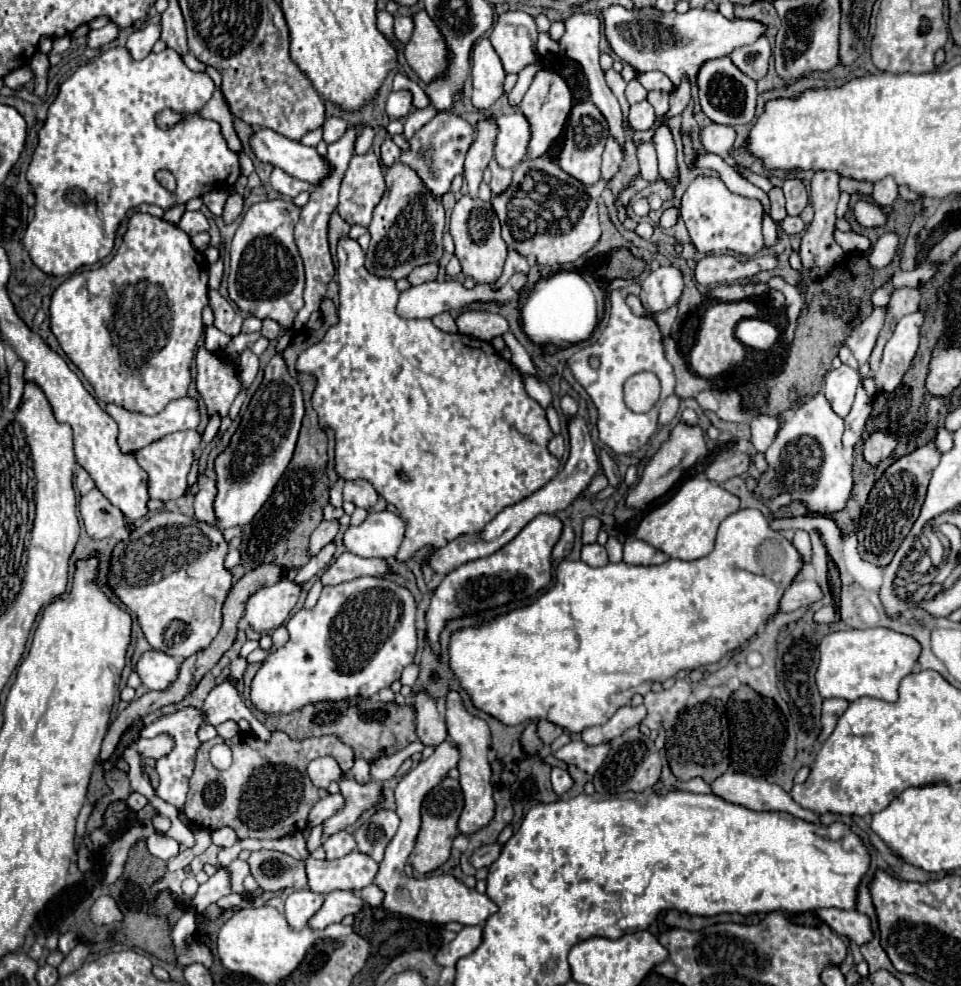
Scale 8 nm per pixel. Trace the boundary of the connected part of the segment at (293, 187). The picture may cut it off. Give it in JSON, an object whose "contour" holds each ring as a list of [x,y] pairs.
{"contour":[[[273,169],[271,173],[271,187],[275,191],[279,191],[285,197],[297,197],[301,191],[311,189],[311,185],[307,185],[305,181],[299,181],[291,175],[287,175],[283,169]]]}

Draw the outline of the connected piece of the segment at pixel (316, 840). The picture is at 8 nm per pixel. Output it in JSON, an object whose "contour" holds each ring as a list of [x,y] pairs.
{"contour":[[[320,824],[312,828],[311,837],[309,837],[309,841],[306,841],[307,851],[311,854],[315,849],[321,847],[323,843],[323,825]]]}

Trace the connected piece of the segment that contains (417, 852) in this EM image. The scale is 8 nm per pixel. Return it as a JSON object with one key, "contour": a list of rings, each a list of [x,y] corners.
{"contour":[[[445,777],[437,787],[431,789],[431,793],[425,797],[423,807],[421,807],[421,831],[415,843],[415,849],[409,857],[413,869],[419,875],[431,873],[439,869],[451,855],[451,843],[457,837],[457,821],[463,811],[463,791],[457,779]]]}

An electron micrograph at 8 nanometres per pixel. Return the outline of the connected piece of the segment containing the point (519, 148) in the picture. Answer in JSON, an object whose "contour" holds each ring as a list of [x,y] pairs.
{"contour":[[[521,111],[503,115],[499,121],[499,135],[495,141],[495,159],[501,167],[515,167],[523,157],[527,157],[531,127]]]}

